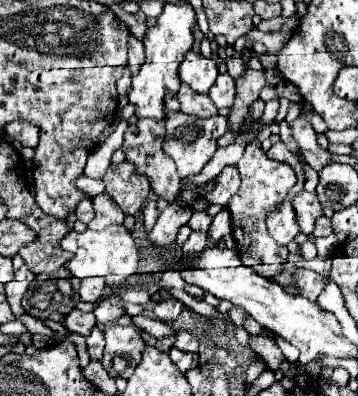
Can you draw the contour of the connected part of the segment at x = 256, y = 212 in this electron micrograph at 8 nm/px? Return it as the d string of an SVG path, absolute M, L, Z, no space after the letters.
M253 140L247 144L243 158L237 162L237 170L241 176L241 186L229 200L227 208L231 212L233 220L233 238L237 240L237 248L241 254L241 260L245 266L255 264L283 264L289 250L285 246L279 246L267 232L265 216L283 196L287 196L287 190L295 184L295 172L287 164L279 164L275 160L269 160L265 152L261 150L259 142Z

